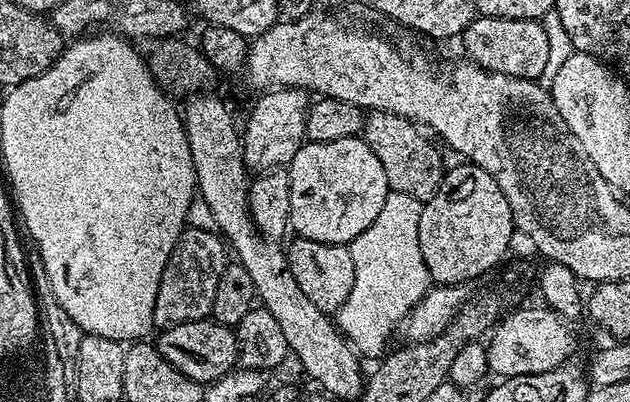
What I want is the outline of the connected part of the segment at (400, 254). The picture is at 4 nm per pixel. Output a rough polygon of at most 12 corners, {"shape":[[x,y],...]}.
{"shape":[[390,192],[348,246],[334,321],[361,355],[428,295],[421,205]]}

